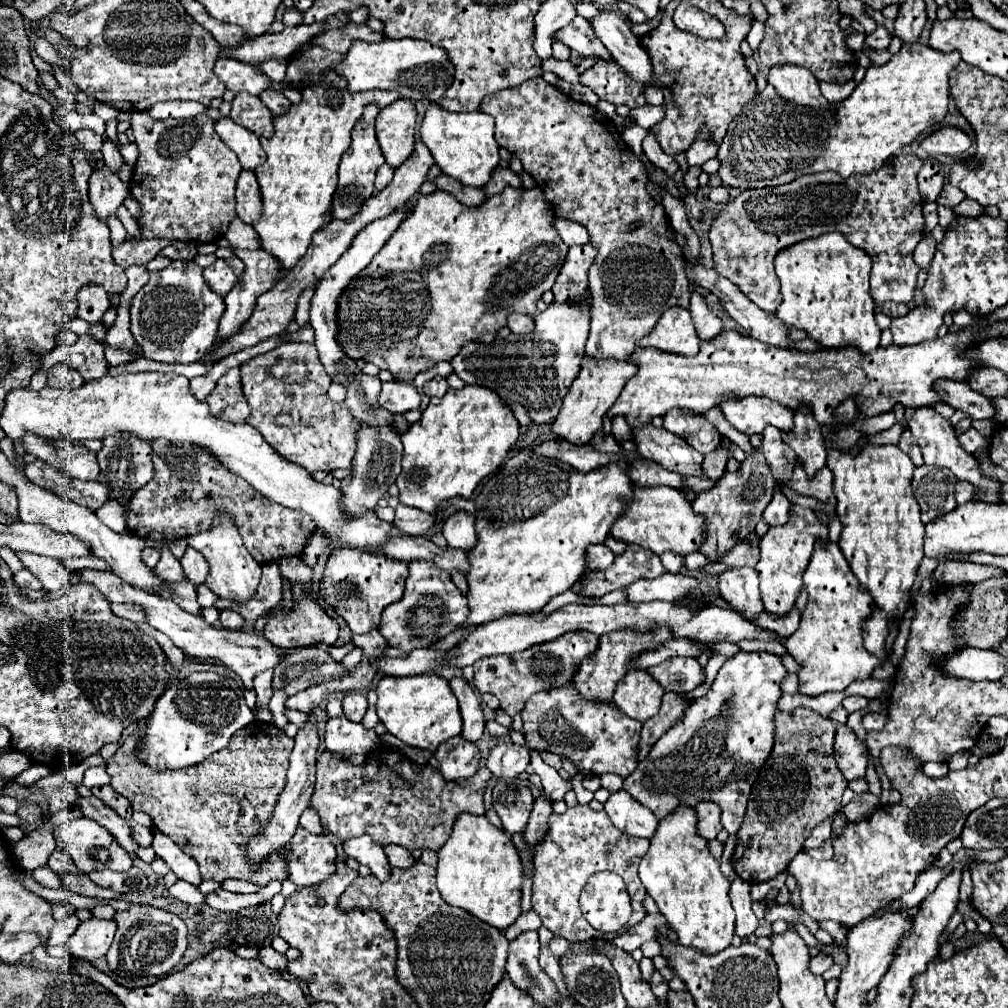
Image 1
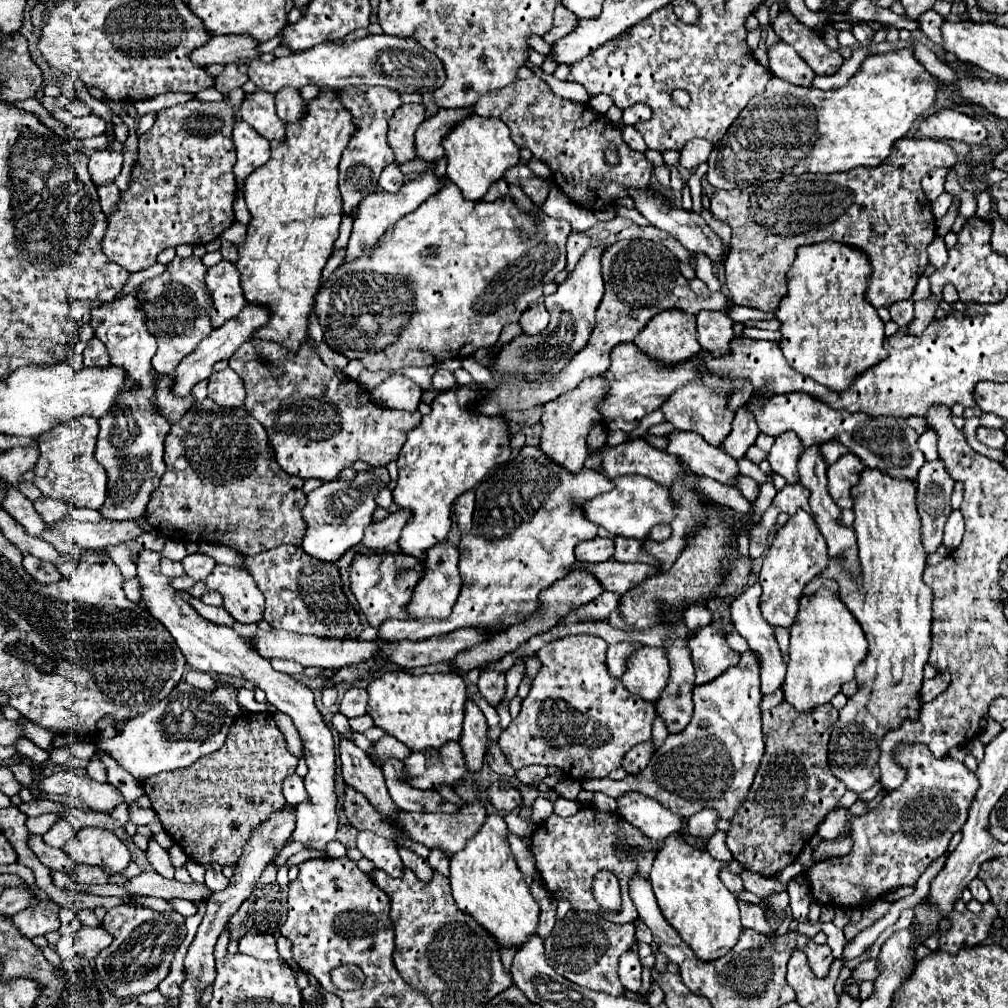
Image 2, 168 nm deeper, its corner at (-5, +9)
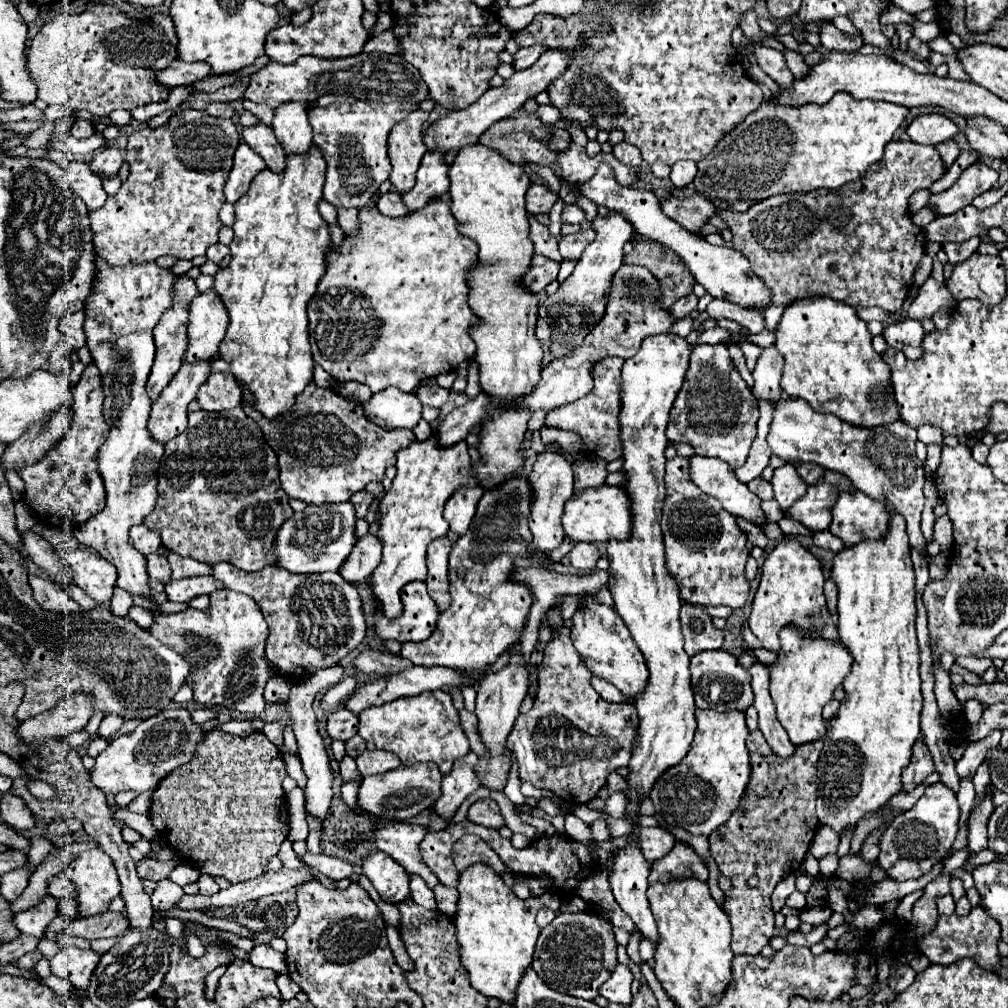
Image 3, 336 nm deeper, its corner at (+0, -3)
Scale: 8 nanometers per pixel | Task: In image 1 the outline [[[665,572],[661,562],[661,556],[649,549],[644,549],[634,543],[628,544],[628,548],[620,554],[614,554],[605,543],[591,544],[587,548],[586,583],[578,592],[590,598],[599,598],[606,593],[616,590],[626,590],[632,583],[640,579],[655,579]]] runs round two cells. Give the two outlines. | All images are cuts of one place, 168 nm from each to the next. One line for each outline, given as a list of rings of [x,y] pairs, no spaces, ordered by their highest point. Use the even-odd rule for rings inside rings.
[[[605,543],[588,545],[587,568],[594,571],[609,569],[616,556],[617,554],[614,554],[613,550]]]
[[[634,543],[617,554],[609,569],[594,571],[586,568],[586,583],[578,592],[590,598],[599,598],[616,590],[626,590],[640,579],[655,579],[665,572],[661,556]]]

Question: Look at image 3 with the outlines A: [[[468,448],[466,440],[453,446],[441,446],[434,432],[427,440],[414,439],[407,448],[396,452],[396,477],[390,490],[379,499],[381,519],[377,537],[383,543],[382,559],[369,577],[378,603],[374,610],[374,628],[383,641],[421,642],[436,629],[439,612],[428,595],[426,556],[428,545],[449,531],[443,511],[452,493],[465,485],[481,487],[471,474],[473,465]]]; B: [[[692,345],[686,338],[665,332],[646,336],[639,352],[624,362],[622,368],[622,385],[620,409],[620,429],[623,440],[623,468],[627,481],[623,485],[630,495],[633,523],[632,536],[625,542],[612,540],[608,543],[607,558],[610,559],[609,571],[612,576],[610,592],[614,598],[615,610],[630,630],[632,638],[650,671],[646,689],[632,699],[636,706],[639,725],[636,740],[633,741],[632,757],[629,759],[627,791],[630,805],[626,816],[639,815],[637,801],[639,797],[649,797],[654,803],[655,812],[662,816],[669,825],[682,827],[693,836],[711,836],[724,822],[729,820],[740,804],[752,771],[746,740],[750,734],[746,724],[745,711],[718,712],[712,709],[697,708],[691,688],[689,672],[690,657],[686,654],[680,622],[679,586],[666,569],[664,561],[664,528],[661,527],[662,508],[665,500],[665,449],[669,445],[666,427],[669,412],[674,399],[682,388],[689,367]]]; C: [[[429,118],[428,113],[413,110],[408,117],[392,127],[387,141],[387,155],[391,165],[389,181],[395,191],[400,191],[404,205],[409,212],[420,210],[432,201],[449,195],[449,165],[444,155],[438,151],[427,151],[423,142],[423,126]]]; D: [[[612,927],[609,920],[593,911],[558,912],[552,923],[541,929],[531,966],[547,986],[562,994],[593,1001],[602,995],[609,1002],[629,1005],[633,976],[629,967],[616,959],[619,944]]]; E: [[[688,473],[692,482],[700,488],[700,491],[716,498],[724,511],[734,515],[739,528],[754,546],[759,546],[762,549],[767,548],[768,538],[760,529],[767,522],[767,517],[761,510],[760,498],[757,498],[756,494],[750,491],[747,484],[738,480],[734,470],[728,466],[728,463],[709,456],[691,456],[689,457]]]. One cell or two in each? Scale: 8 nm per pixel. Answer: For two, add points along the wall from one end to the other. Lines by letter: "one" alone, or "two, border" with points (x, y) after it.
A: two, border (424, 581), (412, 580), (402, 588), (402, 609), (399, 615), (389, 618), (378, 604)
B: two, border (697, 708), (694, 711), (695, 731), (686, 754), (654, 781), (649, 796)
C: two, border (427, 151), (423, 154), (417, 168), (415, 182), (409, 189), (401, 193)
D: two, border (619, 963), (599, 987), (601, 994)
E: two, border (735, 517), (740, 516), (759, 527)

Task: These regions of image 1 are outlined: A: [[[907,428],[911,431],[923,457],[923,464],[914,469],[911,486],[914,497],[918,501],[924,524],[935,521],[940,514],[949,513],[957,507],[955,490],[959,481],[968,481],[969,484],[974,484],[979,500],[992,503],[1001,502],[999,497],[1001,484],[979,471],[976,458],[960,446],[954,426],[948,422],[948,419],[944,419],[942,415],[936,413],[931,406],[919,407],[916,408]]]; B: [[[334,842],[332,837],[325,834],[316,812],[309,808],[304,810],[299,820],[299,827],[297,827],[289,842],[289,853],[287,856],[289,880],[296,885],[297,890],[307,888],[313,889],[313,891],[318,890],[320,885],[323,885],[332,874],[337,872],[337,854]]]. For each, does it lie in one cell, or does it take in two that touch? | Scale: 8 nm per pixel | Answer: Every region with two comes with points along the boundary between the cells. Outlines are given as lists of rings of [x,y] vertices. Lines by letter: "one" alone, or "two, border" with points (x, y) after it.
A: two, border (923, 464), (945, 466), (957, 478), (958, 482)
B: two, border (299, 827), (301, 826), (316, 835), (325, 835)

